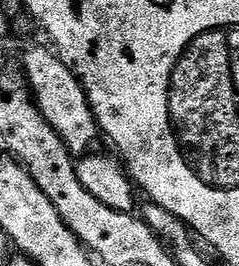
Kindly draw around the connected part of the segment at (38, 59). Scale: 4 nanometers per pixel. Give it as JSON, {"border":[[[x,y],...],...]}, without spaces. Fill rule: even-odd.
{"border":[[[45,44],[34,45],[20,60],[21,68],[24,70],[26,83],[38,105],[38,110],[44,119],[58,135],[66,148],[74,155],[86,155],[91,152],[93,143],[100,137],[98,121],[90,110],[90,100],[86,98],[86,89],[78,80],[74,70],[70,69],[53,48]]]}

